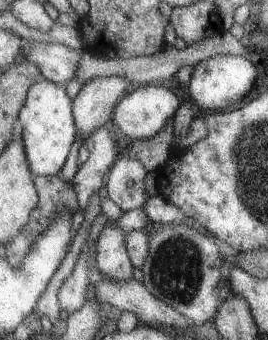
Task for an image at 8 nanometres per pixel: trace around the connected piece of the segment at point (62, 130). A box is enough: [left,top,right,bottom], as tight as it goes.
[18,77,76,176]

